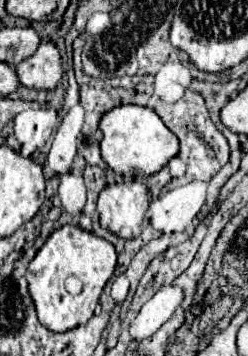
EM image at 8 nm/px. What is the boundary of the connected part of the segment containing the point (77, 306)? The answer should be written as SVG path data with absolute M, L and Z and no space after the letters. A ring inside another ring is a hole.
M80 226L58 228L38 250L26 272L28 290L42 326L46 326L52 332L66 332L80 324L86 324L94 316L100 292L114 274L114 268L116 250L108 240L96 236L94 232L86 232ZM68 276L76 276L82 282L80 294L70 294L66 290Z

